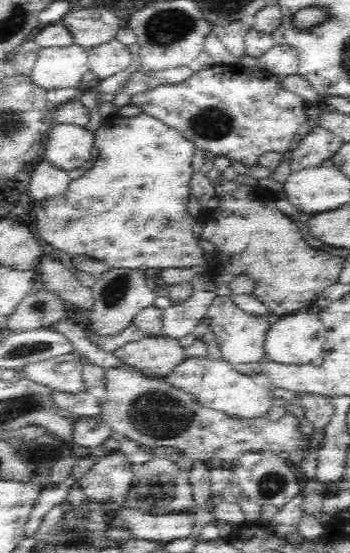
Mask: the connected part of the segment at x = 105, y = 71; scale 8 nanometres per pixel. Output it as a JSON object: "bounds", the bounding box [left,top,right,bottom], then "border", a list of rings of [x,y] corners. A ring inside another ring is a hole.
{"bounds":[88,39,131,81],"border":[[[117,39],[88,50],[88,70],[102,81],[113,76],[122,77],[125,68],[131,64],[131,56],[127,47]]]}

